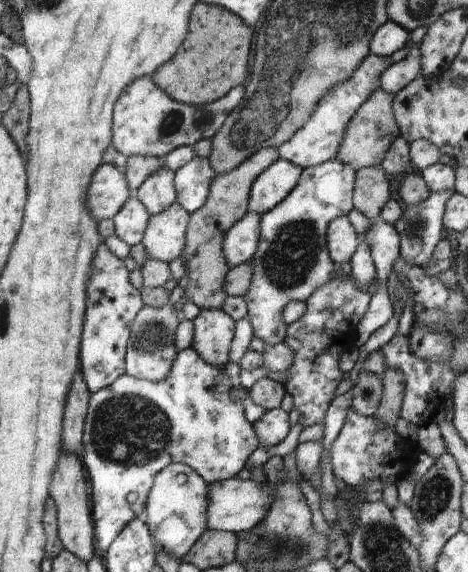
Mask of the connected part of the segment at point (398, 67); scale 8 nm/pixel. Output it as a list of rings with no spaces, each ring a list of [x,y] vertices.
[[[427,26],[410,31],[408,55],[383,72],[382,91],[394,96],[395,93],[406,88],[412,80],[423,75],[423,55],[420,53],[420,43],[426,31]]]

